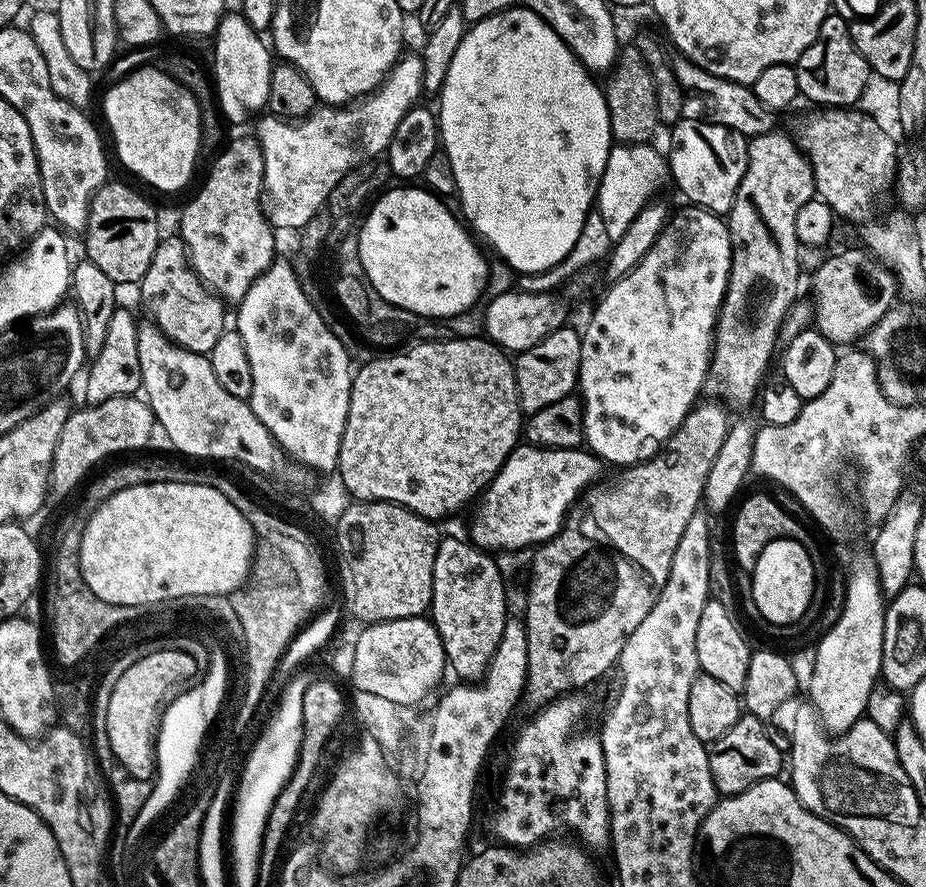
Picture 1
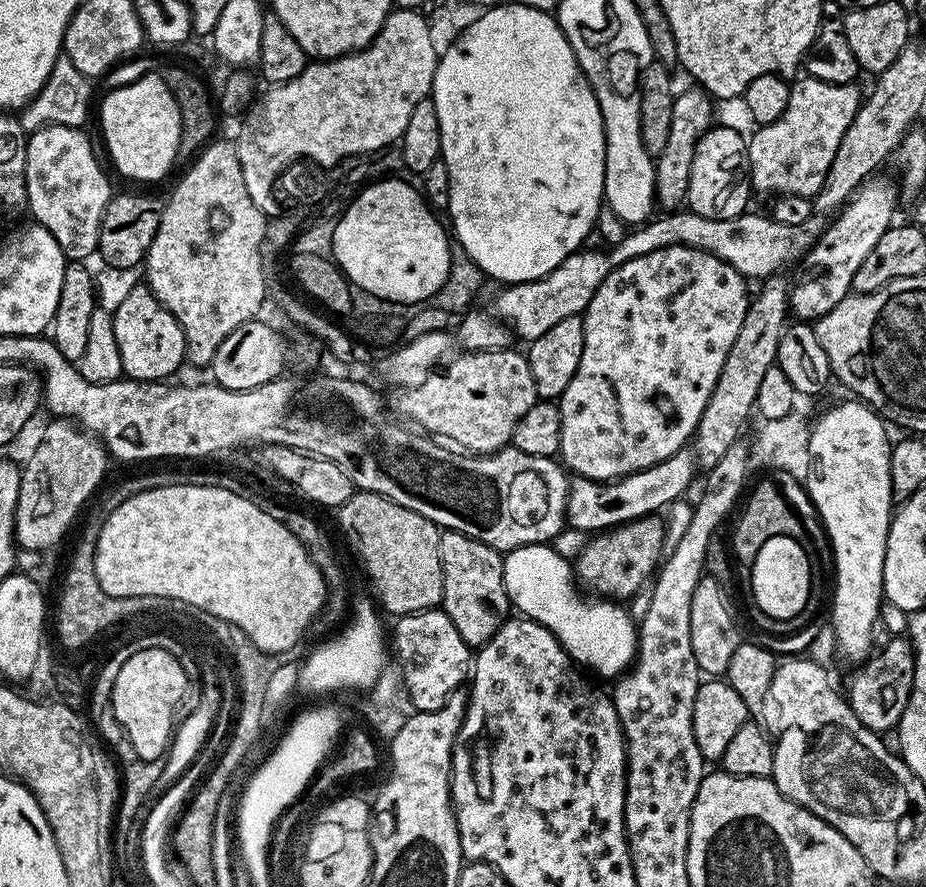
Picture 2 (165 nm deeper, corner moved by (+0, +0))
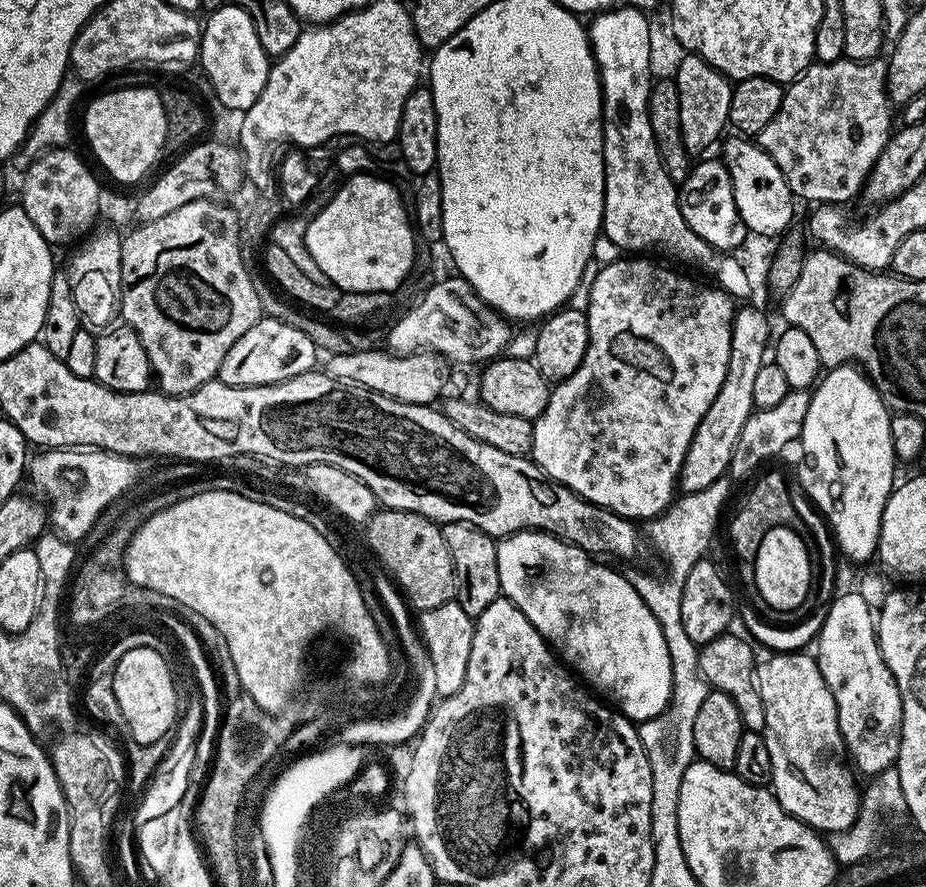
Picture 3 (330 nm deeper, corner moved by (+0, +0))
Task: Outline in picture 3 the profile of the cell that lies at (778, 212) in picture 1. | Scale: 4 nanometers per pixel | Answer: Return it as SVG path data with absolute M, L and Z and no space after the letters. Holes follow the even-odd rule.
M841 58L829 64L813 62L785 87L782 106L778 106L778 114L774 114L774 118L770 118L770 123L766 125L766 130L760 132L758 143L762 151L770 154L770 158L774 158L778 170L782 170L782 174L790 186L793 197L817 196L817 201L820 204L844 206L847 205L847 200L852 200L855 196L859 197L861 195L863 186L868 180L870 170L874 166L874 162L878 162L878 154L882 154L882 150L886 146L888 137L894 128L894 125L892 125L892 111L894 111L894 108L888 99L888 66L883 59L849 60L847 58Z

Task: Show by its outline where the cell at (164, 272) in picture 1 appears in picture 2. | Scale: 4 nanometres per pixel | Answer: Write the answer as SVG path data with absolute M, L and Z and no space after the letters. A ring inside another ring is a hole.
M137 286L112 312L114 338L118 341L118 354L122 354L124 376L129 380L164 382L183 365L186 360L186 338L182 326L158 302L158 298L147 286Z

